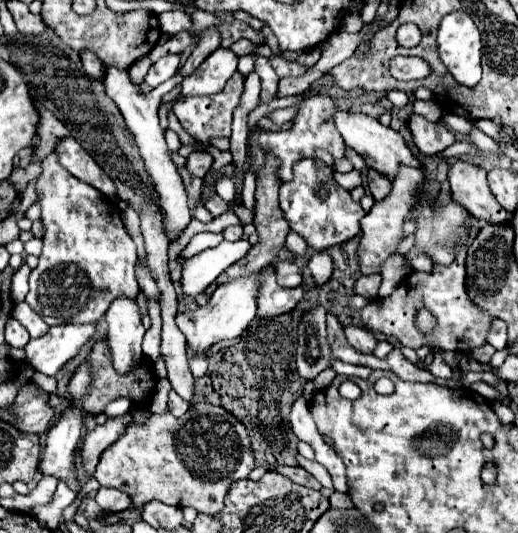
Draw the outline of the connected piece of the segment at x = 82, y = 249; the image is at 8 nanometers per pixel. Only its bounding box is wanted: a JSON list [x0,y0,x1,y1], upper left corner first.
[26,154,140,326]

